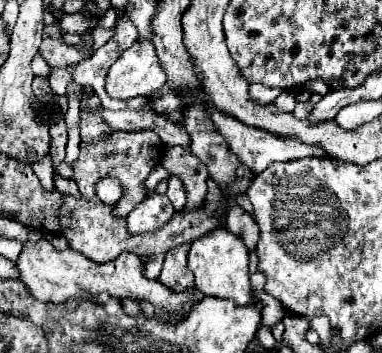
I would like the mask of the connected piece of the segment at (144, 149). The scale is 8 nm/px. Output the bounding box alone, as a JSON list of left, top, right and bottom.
[74,113,162,217]

